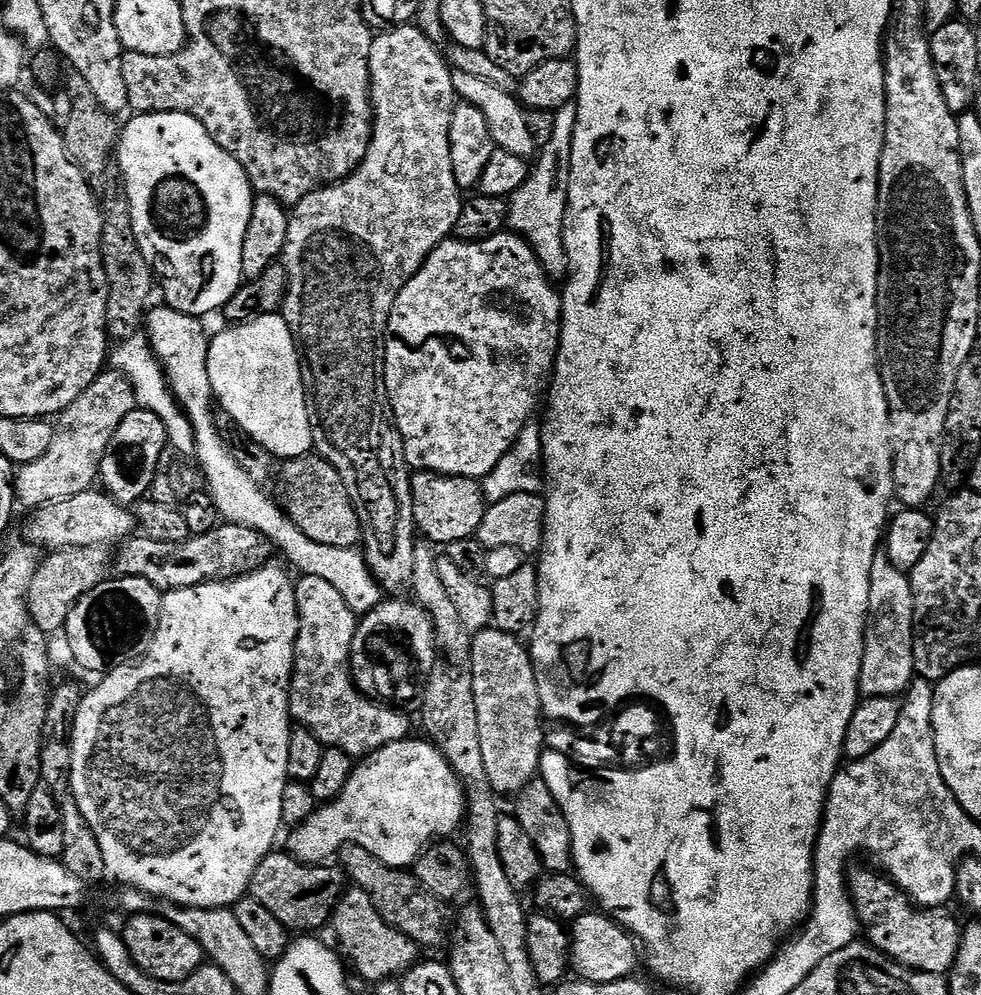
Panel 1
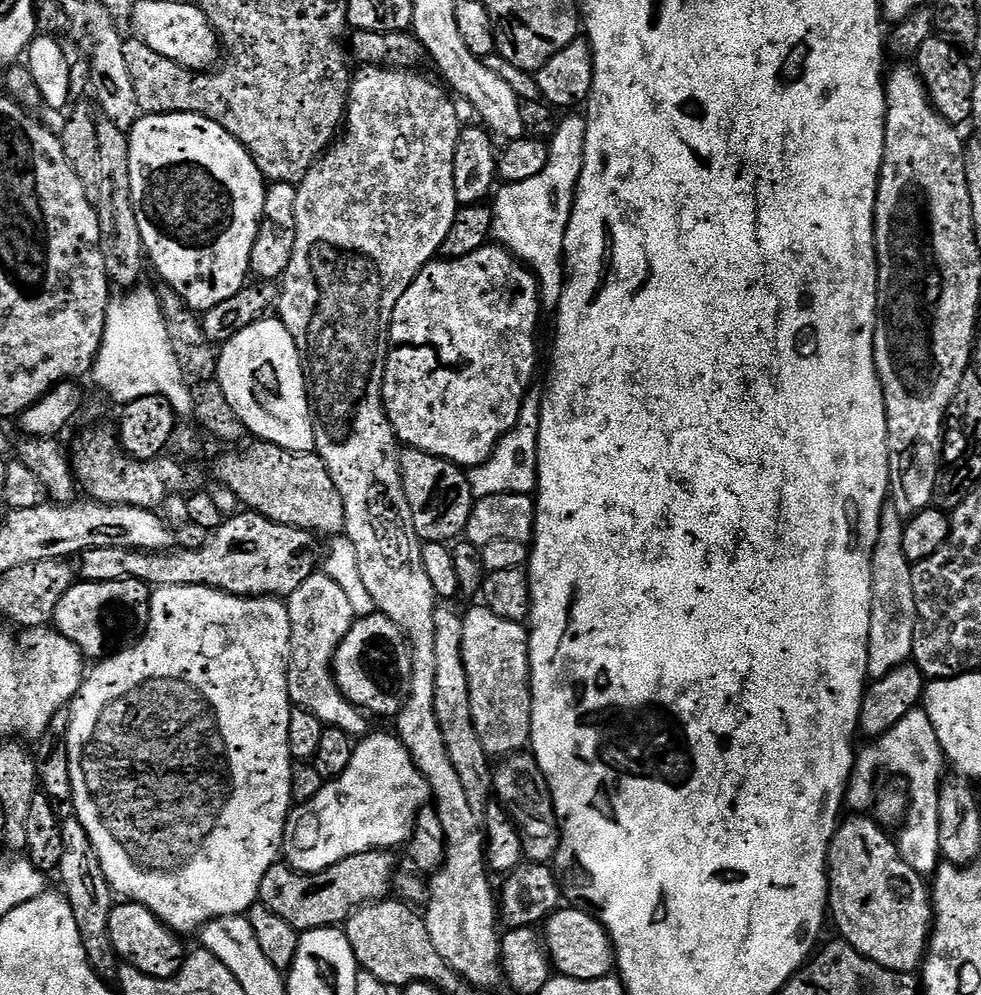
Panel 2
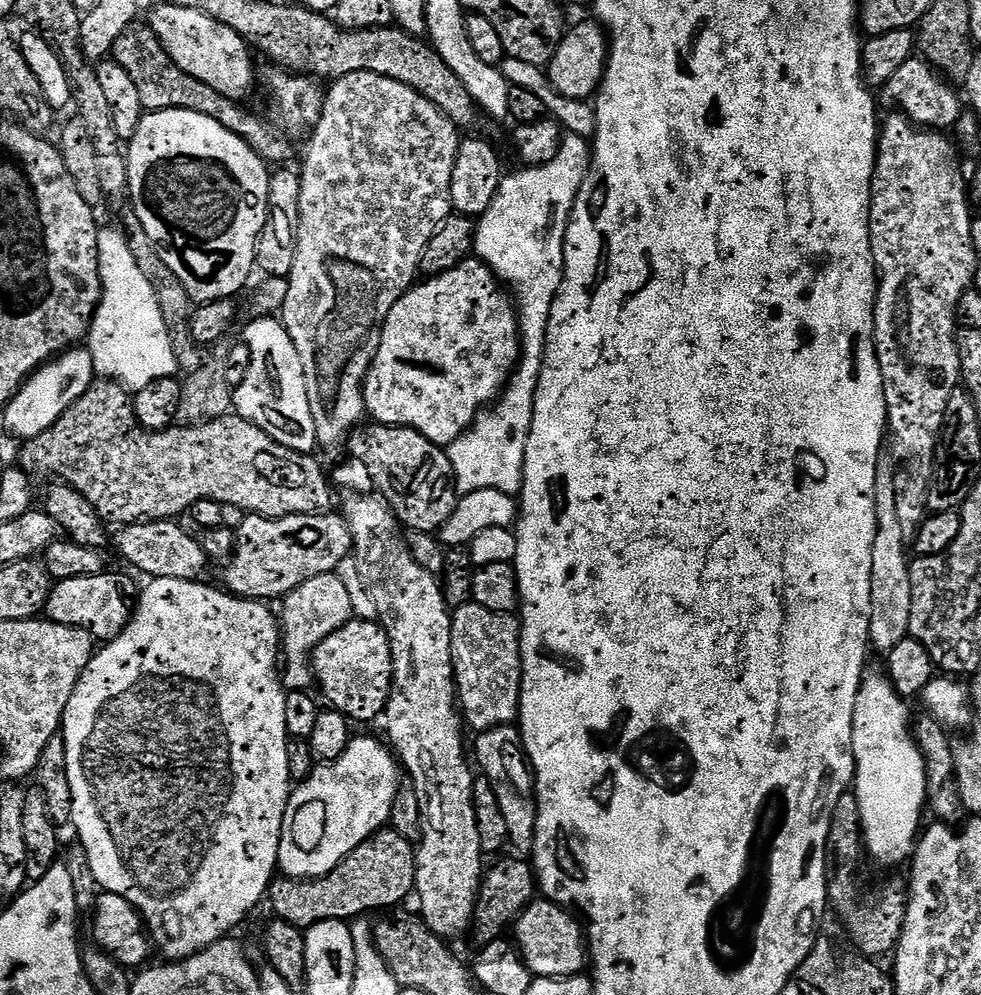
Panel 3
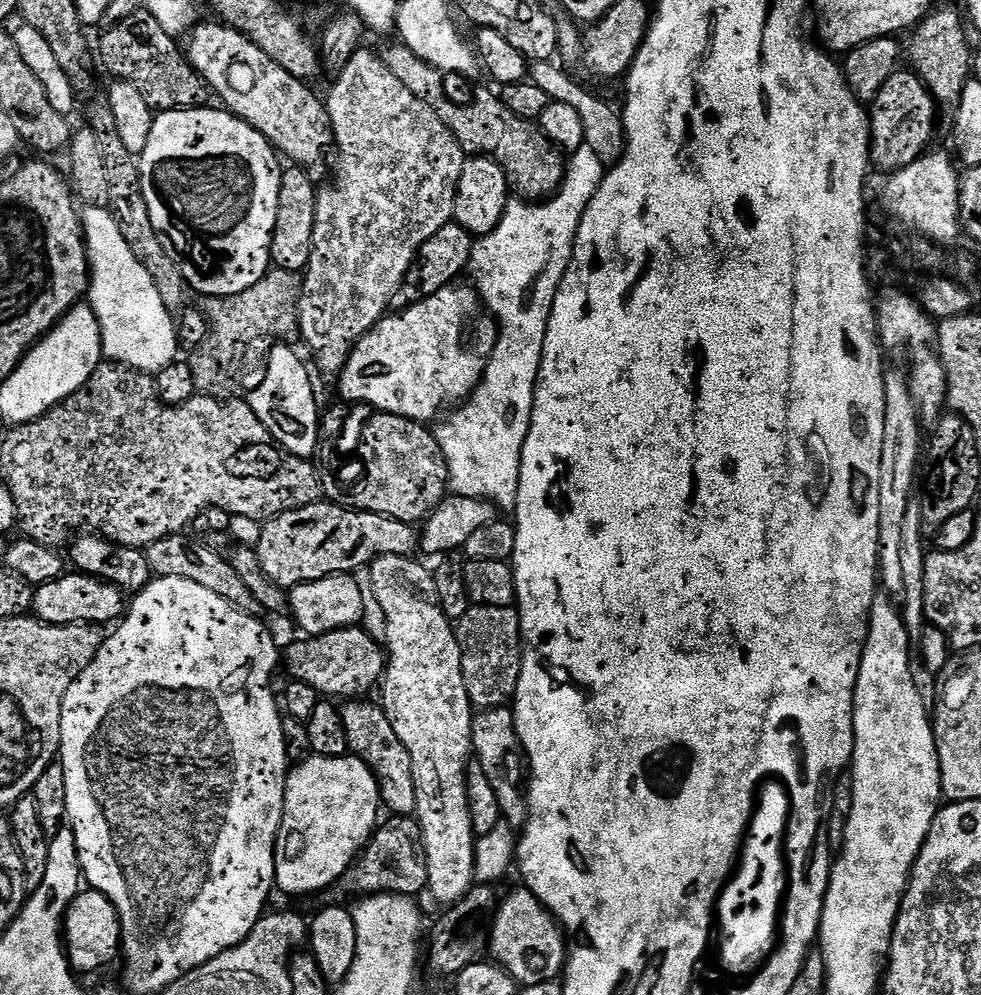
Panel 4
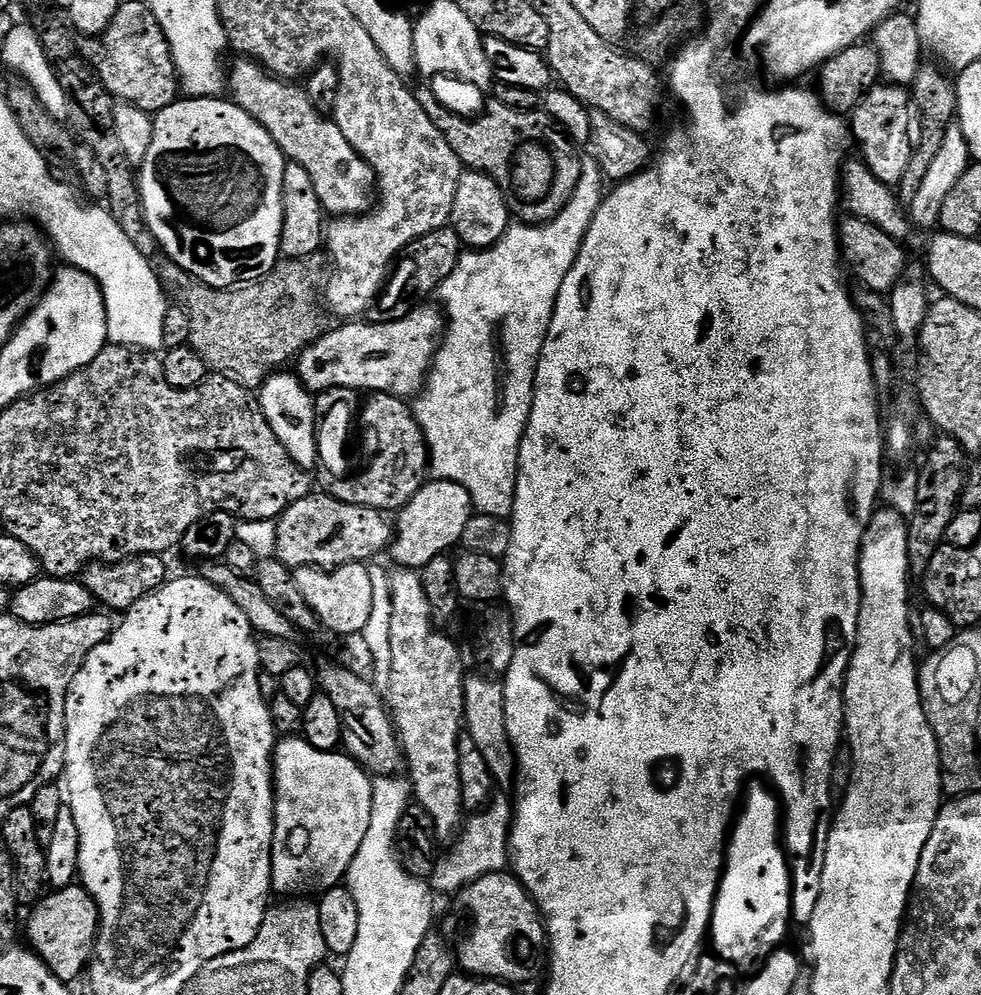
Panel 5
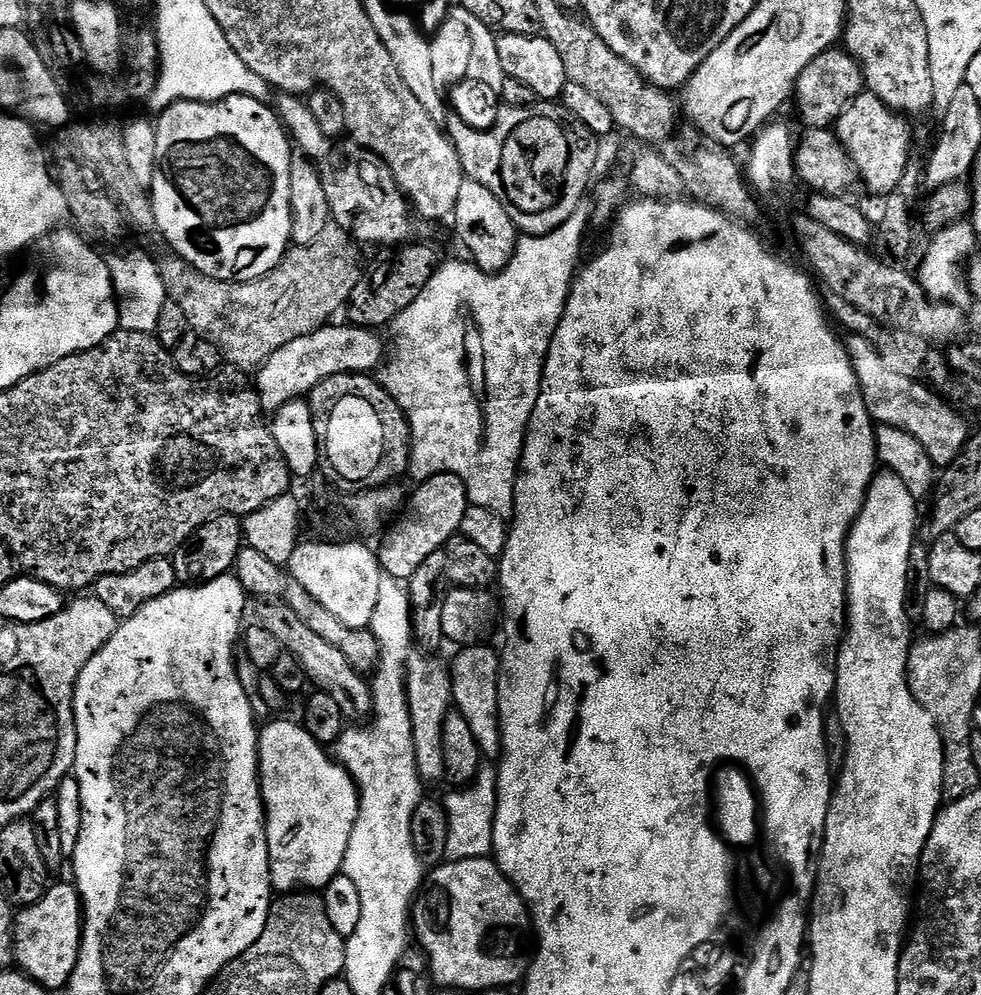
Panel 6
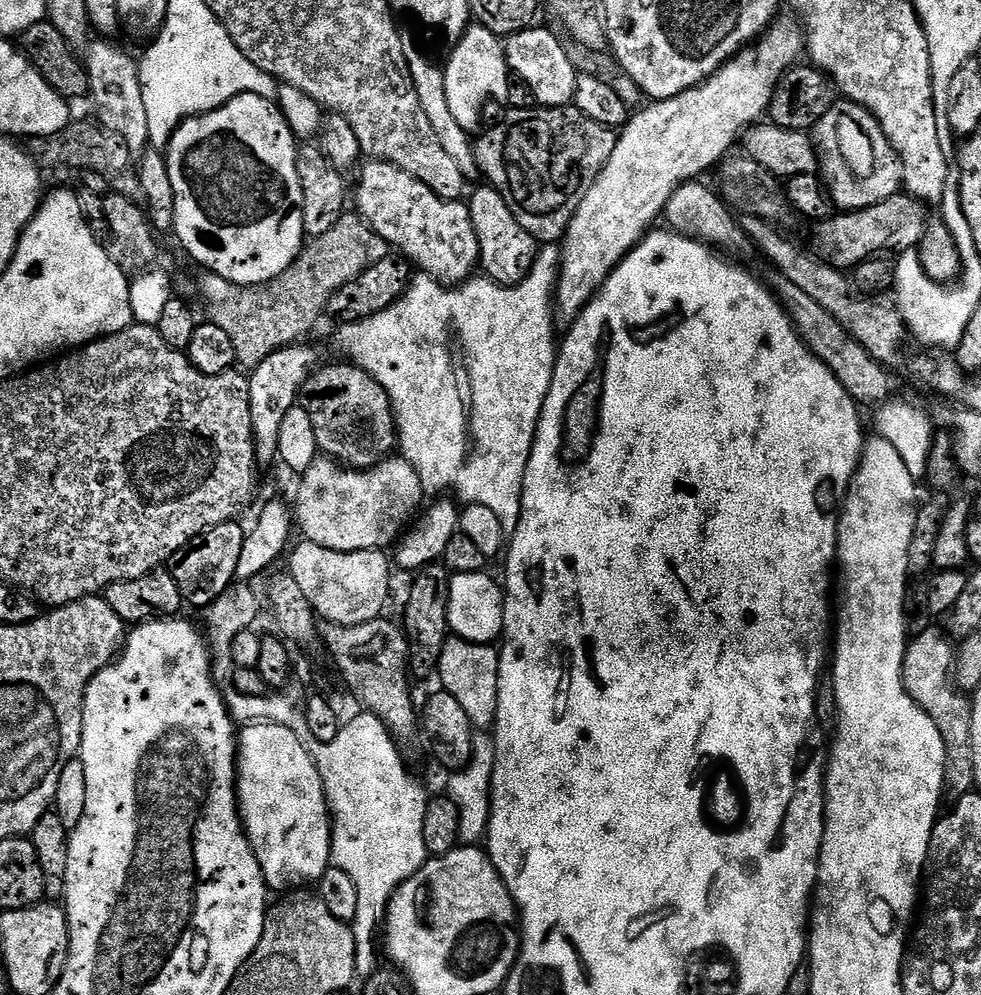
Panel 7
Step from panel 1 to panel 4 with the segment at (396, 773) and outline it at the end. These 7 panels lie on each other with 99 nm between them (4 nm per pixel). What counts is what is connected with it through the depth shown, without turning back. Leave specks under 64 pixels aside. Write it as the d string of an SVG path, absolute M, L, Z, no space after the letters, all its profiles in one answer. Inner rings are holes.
M349 754L346 756L318 756L309 755L307 758L299 761L289 771L288 780L284 783L284 817L280 823L280 833L276 839L276 883L275 887L284 892L289 892L292 896L304 896L307 892L320 892L323 888L328 888L332 883L339 881L344 873L352 867L354 861L361 855L362 849L369 840L372 839L372 833L378 827L376 815L382 812L382 801L380 798L380 787L374 778L374 774L361 760Z

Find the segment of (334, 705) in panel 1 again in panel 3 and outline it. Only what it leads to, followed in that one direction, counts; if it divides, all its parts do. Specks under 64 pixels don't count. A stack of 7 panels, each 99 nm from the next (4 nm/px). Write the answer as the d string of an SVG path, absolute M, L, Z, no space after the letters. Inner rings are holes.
M331 572L330 574L322 574L318 578L310 578L310 582L302 582L302 586L294 589L289 596L283 597L283 604L284 609L279 609L278 612L278 623L282 637L282 656L286 661L282 668L282 683L288 692L306 692L314 684L310 659L313 650L323 640L330 638L330 634L334 634L339 628L344 627L349 620L353 619L354 613L350 602L350 594L346 591L346 582L342 582L339 574Z

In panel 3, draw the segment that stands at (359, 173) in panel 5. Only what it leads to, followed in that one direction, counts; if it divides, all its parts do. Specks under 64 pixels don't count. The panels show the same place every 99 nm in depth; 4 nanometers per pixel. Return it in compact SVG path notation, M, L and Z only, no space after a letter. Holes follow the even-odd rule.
M167 2L152 12L150 19L152 33L166 50L166 54L190 78L210 86L210 90L218 90L227 100L244 102L258 84L256 68L252 65L253 49L230 26L222 26L222 22L214 22L214 18L206 18L198 10L186 10L182 6L170 6Z

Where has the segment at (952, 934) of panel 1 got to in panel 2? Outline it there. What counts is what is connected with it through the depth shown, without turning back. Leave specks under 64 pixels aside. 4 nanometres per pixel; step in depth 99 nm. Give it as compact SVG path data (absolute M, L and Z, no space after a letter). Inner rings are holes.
M852 814L847 818L841 819L836 826L836 832L832 836L832 841L828 847L828 906L830 909L830 918L836 922L839 939L844 940L850 946L854 946L854 950L858 950L858 954L862 954L866 958L870 958L870 962L878 962L878 966L886 966L886 970L894 970L895 972L915 973L917 969L923 965L924 957L928 954L928 941L932 934L932 925L934 917L932 915L932 894L929 885L926 883L925 877L914 870L914 866L910 866L910 862L906 862L906 858L902 858L900 853L900 845L895 839L892 840L883 832L881 821L873 818L868 814Z

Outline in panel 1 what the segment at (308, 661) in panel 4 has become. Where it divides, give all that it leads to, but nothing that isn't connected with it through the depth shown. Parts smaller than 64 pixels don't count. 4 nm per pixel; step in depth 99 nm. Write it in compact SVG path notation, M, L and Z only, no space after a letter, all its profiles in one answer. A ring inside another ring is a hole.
M408 598L385 599L374 610L363 613L354 634L352 680L363 696L369 696L371 700L397 710L408 710L413 704L413 709L419 710L424 707L424 692L428 688L428 679L436 665L436 631L427 612L411 599L404 599Z

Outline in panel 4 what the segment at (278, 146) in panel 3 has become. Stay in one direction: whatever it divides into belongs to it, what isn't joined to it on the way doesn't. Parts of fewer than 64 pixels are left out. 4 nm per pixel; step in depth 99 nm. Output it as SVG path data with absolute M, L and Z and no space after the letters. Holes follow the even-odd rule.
M147 10L130 14L130 18L122 18L116 24L107 29L109 32L104 36L104 64L108 67L110 77L117 81L132 83L142 92L146 105L157 113L170 112L177 108L203 108L209 103L209 89L203 78L197 74L188 63L188 57L183 51L176 49L177 41L162 26L158 26L158 18Z

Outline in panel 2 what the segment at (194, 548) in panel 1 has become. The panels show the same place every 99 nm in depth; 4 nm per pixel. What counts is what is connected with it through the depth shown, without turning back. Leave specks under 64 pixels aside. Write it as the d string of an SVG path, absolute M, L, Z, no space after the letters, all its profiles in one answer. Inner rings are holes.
M240 510L235 516L229 516L216 529L208 545L198 550L173 547L166 552L133 552L131 548L102 546L91 548L79 557L78 572L87 583L114 582L115 580L141 580L144 584L165 588L166 586L206 586L228 592L231 596L267 596L269 598L287 598L317 571L322 560L321 541L313 533L267 520L251 510Z

